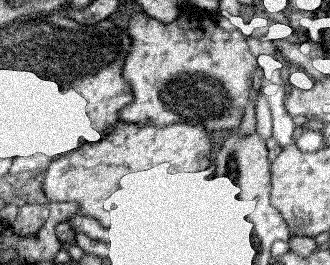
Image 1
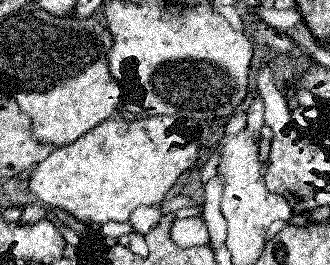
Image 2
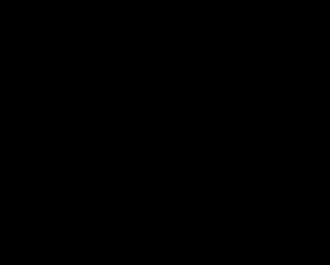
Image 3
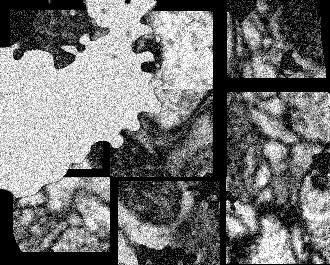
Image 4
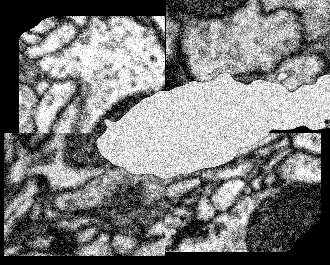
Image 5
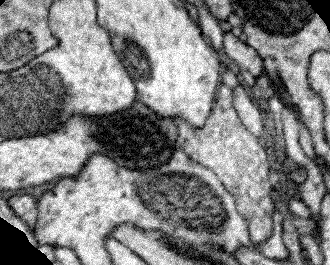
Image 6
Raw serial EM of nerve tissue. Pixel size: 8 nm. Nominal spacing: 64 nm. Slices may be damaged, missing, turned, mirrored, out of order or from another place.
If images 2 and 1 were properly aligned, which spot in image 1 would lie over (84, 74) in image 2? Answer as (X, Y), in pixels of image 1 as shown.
(95, 79)

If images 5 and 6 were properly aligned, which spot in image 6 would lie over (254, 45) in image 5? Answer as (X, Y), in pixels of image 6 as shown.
(90, 52)

